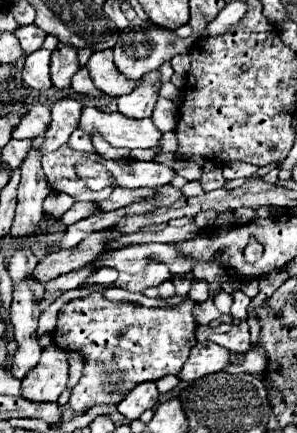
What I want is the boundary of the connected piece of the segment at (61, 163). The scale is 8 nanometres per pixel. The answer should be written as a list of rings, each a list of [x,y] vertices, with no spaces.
[[[61,146],[59,150],[45,154],[41,164],[43,164],[43,172],[47,176],[49,186],[57,192],[69,194],[73,200],[89,200],[89,202],[105,200],[109,196],[109,192],[113,192],[111,186],[95,192],[95,190],[89,190],[85,186],[85,182],[75,174],[75,164],[81,158],[89,158],[95,162],[101,160],[99,154],[77,152],[77,150],[71,150],[69,146]]]

